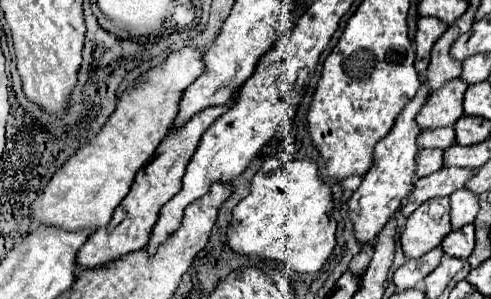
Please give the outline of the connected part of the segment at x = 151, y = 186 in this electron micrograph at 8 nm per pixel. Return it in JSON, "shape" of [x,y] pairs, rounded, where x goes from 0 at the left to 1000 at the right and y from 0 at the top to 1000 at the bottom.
{"shape":[[[464,348],[464,355],[456,355],[456,361],[452,361],[452,355],[432,355],[432,361],[420,361],[420,368],[403,375],[403,381],[395,388],[395,401],[383,401],[383,408],[371,421],[371,435],[350,435],[350,441],[326,475],[326,488],[322,488],[322,502],[318,502],[318,522],[277,582],[273,615],[269,615],[261,656],[257,656],[257,662],[244,676],[244,689],[236,696],[228,736],[224,736],[212,763],[196,769],[196,776],[171,809],[171,823],[159,836],[155,883],[159,883],[163,896],[187,903],[187,896],[200,896],[200,890],[204,890],[204,896],[208,896],[208,890],[220,890],[224,876],[232,876],[232,870],[240,870],[240,863],[253,863],[253,856],[261,856],[261,849],[269,849],[269,843],[277,843],[277,836],[285,836],[285,829],[297,823],[297,809],[301,809],[301,796],[305,796],[305,776],[310,776],[310,756],[318,749],[318,729],[322,729],[326,696],[330,696],[350,656],[358,656],[358,649],[367,642],[375,569],[379,569],[379,555],[383,555],[383,542],[387,542],[387,528],[391,528],[391,515],[395,515],[395,502],[399,502],[399,488],[403,488],[403,475],[407,475],[407,455],[411,455],[415,435],[420,435],[444,388],[452,388],[468,355],[473,355],[473,348]]]}

